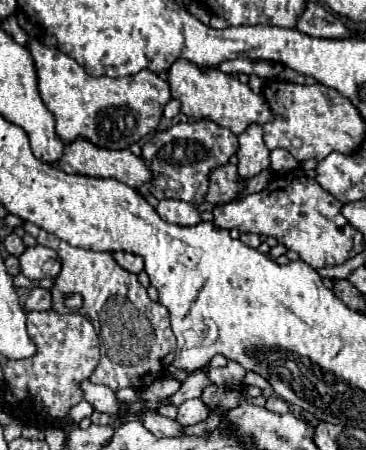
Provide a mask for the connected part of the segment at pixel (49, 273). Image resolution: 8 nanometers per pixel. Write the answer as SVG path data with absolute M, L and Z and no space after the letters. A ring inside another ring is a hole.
M38 244L34 248L26 248L26 252L20 256L20 268L26 278L42 280L42 278L56 278L62 266L58 254L52 248Z

